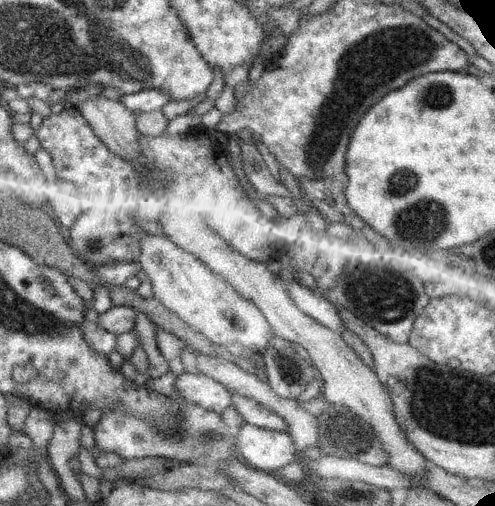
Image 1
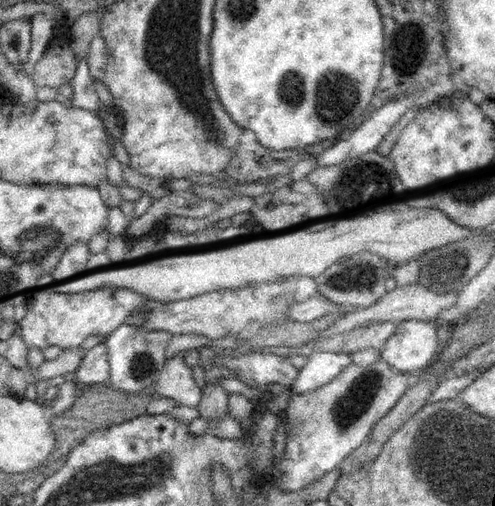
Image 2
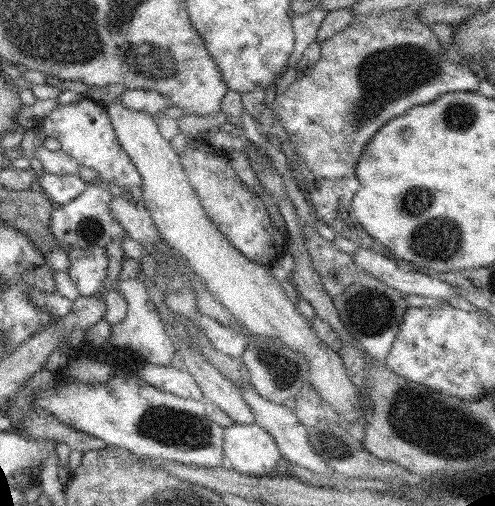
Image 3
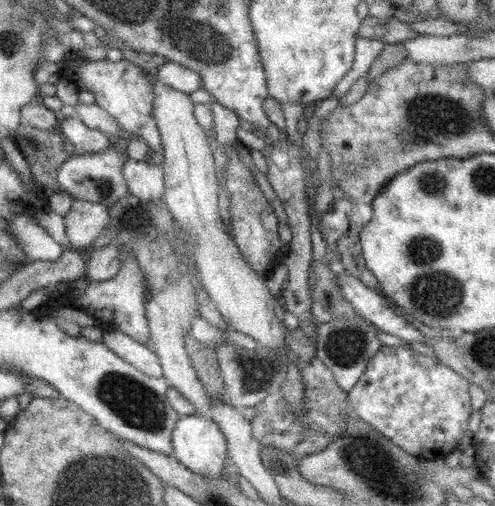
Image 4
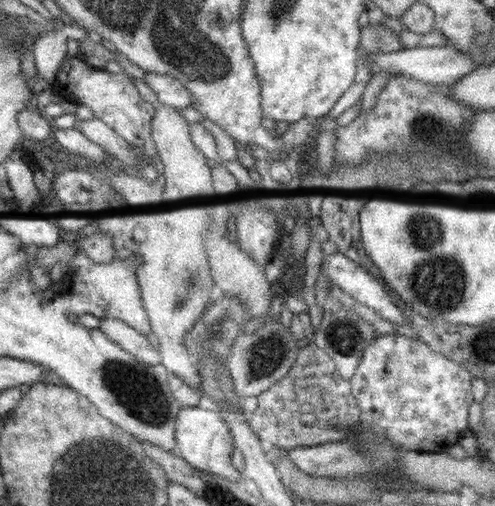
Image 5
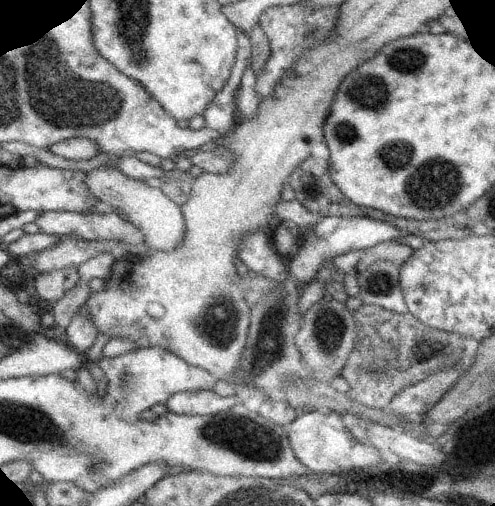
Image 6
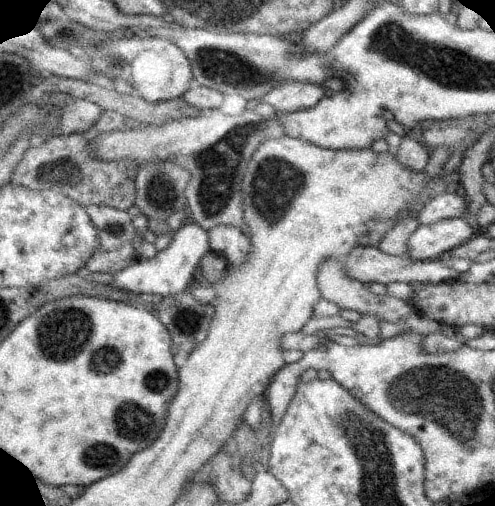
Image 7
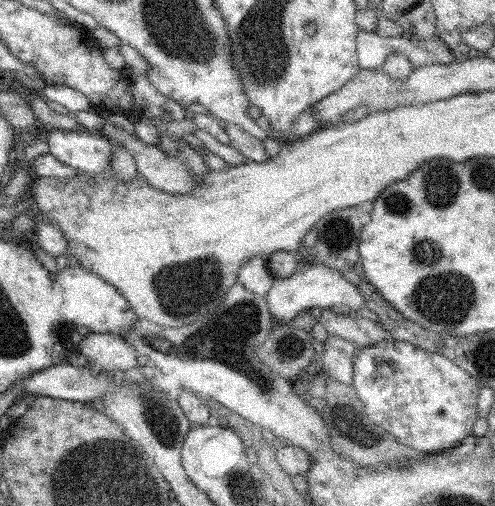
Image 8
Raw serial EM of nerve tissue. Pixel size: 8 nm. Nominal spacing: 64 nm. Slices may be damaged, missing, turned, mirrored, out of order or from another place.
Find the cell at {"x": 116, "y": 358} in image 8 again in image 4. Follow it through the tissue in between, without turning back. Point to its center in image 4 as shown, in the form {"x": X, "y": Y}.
{"x": 137, "y": 354}

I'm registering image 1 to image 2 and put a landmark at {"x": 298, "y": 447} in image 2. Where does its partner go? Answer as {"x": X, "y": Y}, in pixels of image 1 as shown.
{"x": 124, "y": 416}

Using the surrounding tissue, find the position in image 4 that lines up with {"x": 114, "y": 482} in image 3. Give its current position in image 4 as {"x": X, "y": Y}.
{"x": 56, "y": 436}

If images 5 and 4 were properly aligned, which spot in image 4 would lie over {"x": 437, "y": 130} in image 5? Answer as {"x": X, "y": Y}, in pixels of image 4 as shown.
{"x": 437, "y": 110}

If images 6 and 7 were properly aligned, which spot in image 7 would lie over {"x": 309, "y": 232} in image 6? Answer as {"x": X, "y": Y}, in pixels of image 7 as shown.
{"x": 187, "y": 278}

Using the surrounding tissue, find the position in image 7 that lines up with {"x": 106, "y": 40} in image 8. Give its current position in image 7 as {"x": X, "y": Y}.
{"x": 488, "y": 340}

